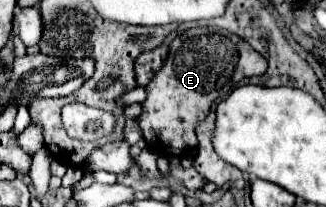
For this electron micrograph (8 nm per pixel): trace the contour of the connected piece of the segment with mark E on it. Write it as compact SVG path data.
M219 27L187 29L169 47L169 57L159 73L147 85L147 99L139 115L139 127L147 141L147 149L171 159L183 157L197 147L195 127L211 109L211 103L223 93L233 91L245 77L263 75L267 61L247 41Z

